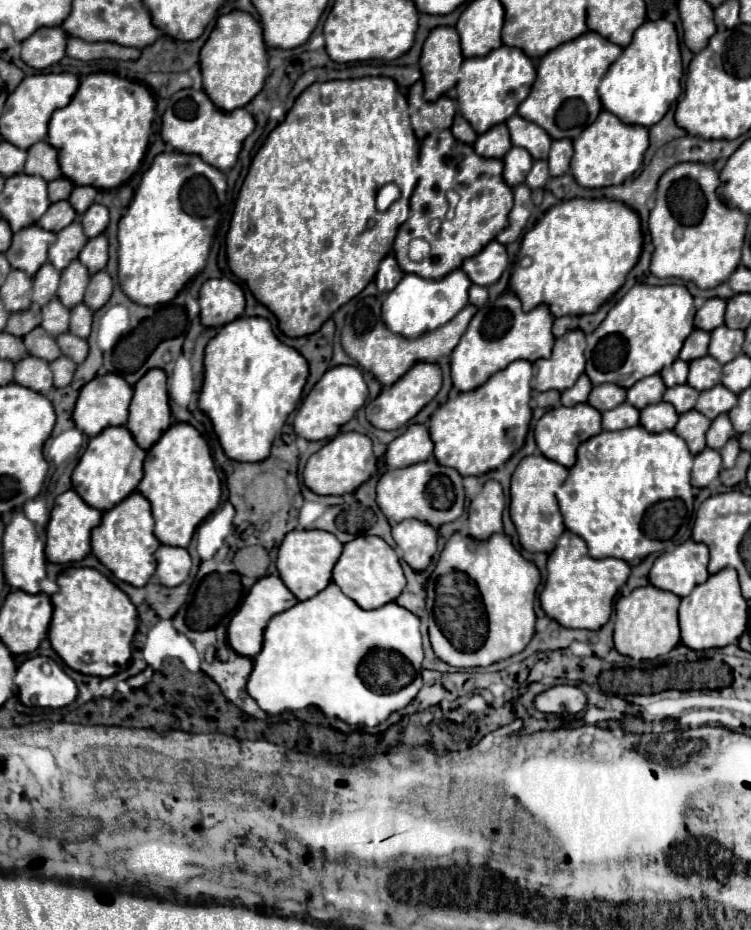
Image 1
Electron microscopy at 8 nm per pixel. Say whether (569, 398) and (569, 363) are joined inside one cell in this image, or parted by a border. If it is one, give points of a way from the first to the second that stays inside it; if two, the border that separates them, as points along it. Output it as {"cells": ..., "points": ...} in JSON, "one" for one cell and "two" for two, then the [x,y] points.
{"cells":"two","points":[[561,391],[571,388],[577,381],[577,378],[584,373]]}

